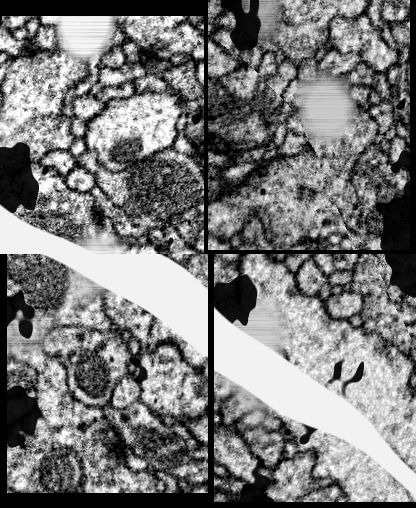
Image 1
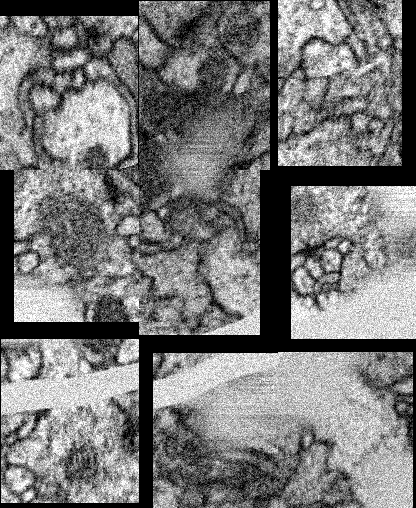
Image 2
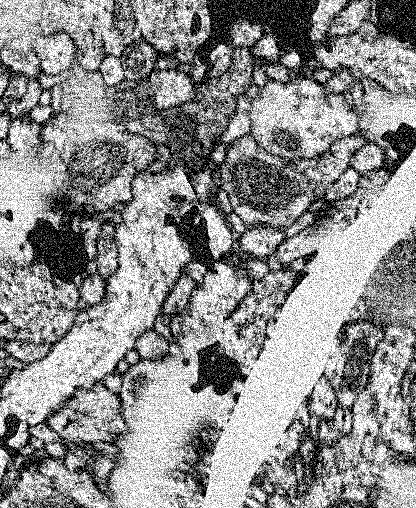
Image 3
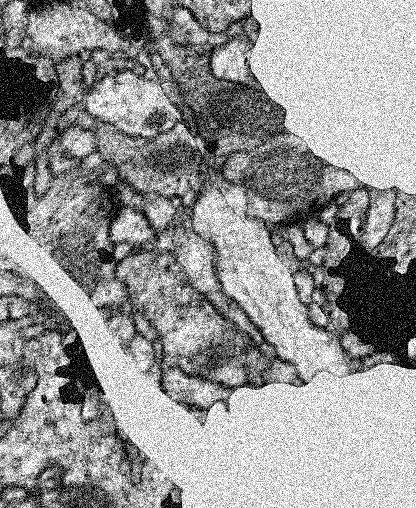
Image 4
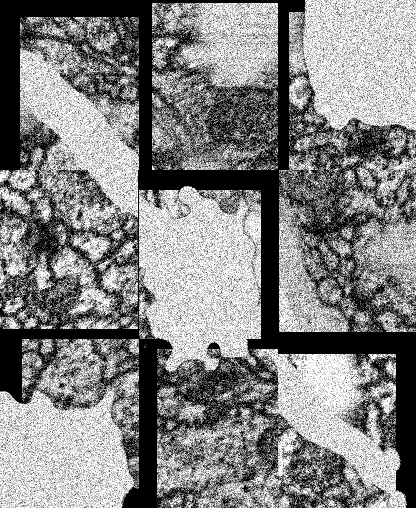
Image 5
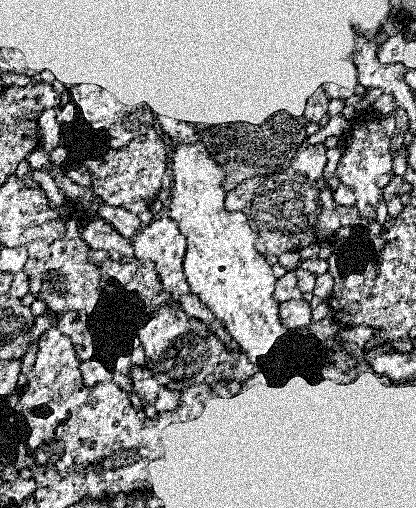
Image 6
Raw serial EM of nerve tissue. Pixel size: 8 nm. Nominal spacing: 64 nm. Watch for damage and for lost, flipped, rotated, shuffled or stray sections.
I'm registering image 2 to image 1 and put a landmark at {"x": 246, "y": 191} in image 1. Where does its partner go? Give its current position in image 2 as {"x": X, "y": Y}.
{"x": 218, "y": 196}

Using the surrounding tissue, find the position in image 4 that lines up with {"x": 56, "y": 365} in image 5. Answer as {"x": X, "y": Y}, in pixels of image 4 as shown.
{"x": 45, "y": 387}

